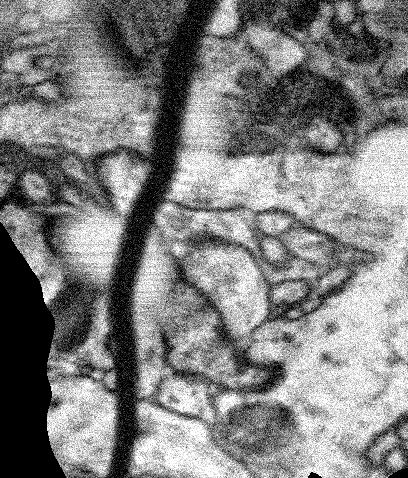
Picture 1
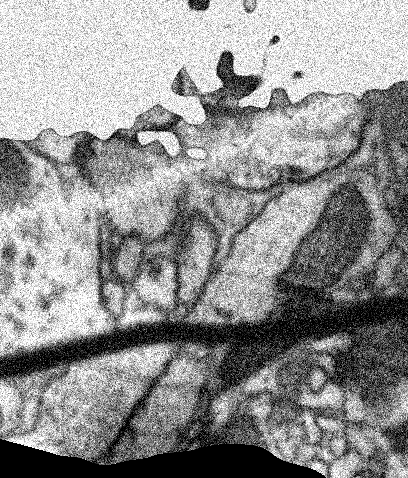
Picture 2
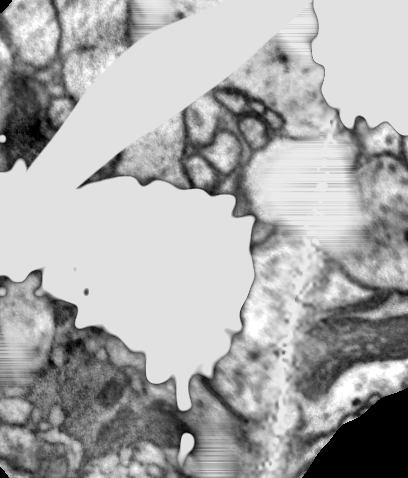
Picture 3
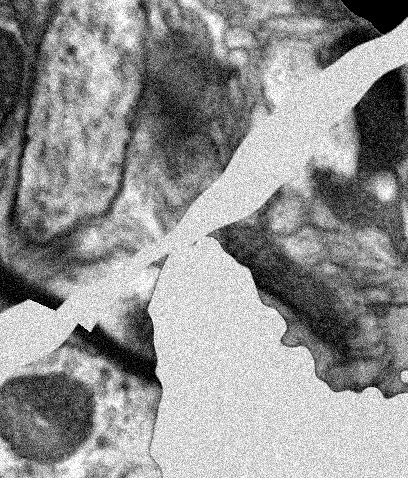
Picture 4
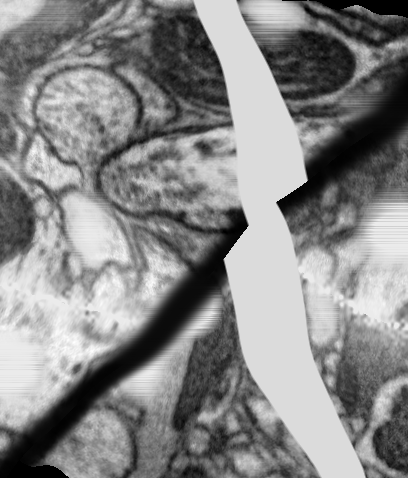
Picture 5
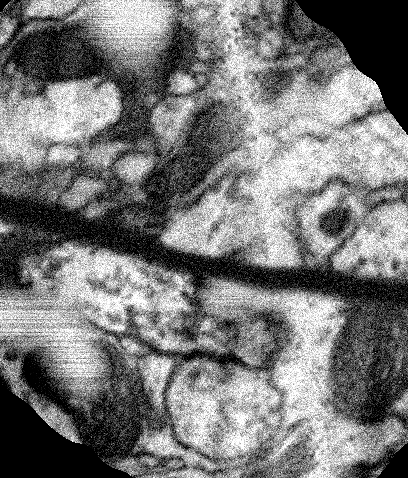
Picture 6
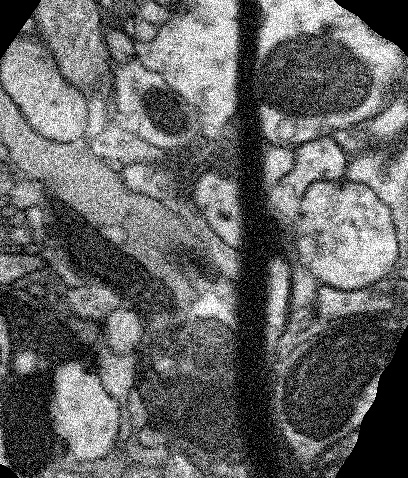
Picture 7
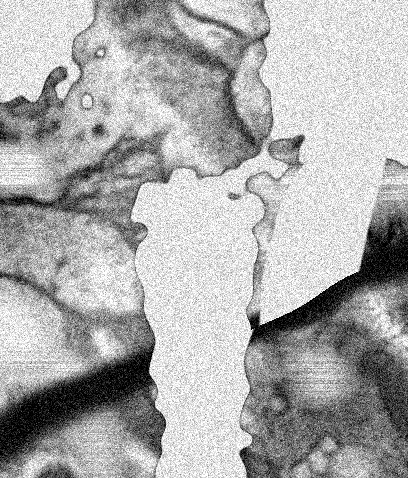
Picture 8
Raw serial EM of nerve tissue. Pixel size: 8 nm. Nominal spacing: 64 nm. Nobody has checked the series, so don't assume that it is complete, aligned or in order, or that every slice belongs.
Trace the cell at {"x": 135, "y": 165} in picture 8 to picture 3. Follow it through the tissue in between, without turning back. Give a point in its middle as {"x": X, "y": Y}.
{"x": 255, "y": 131}

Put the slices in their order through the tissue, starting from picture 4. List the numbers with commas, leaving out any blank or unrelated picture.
4, 7, 5, 6, 2, 3, 1, 8

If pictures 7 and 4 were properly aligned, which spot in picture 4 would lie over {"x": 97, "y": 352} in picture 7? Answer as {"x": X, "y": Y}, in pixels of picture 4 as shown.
{"x": 315, "y": 194}

